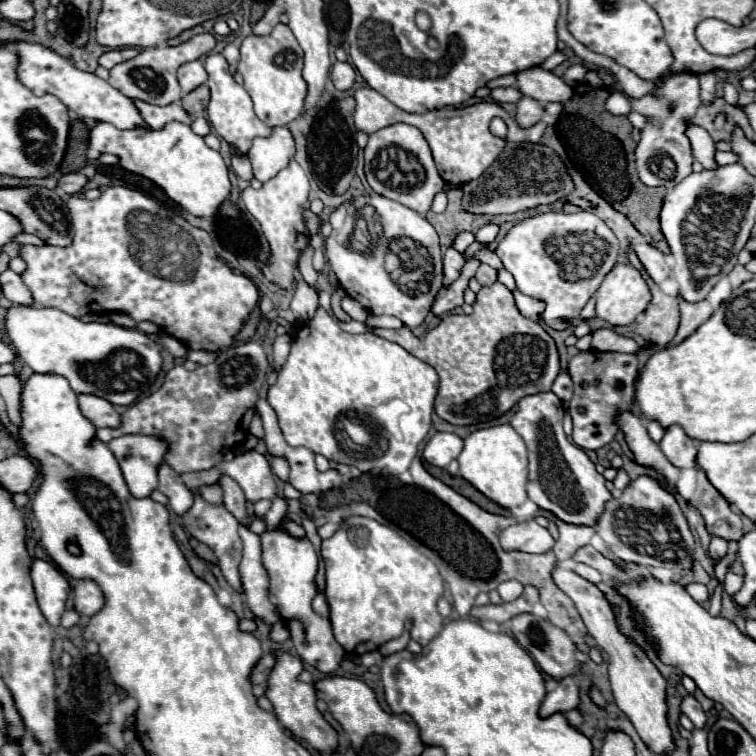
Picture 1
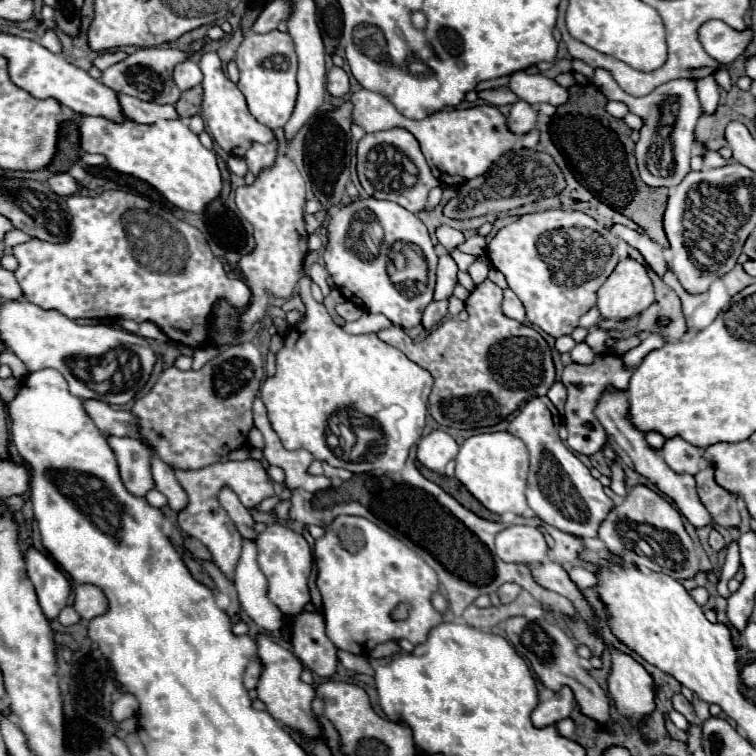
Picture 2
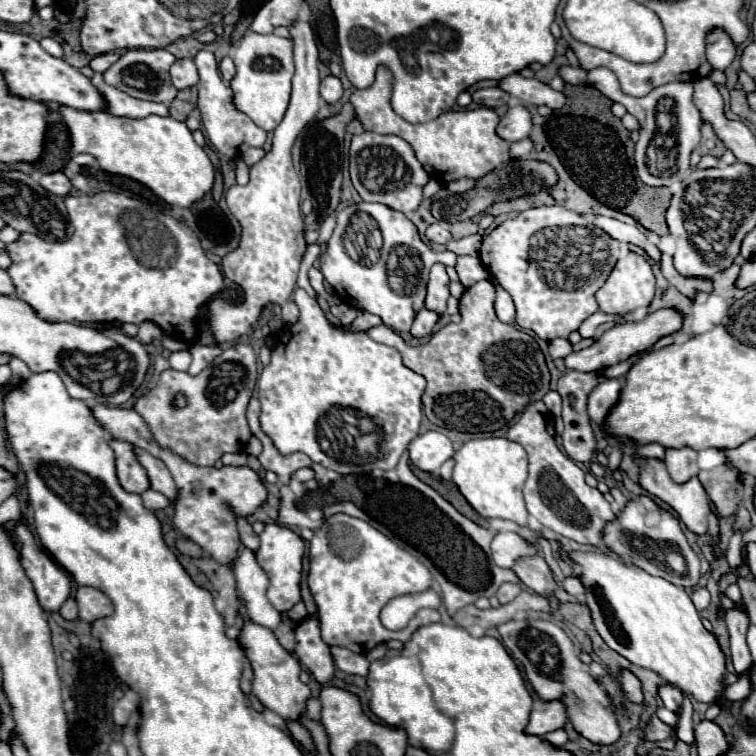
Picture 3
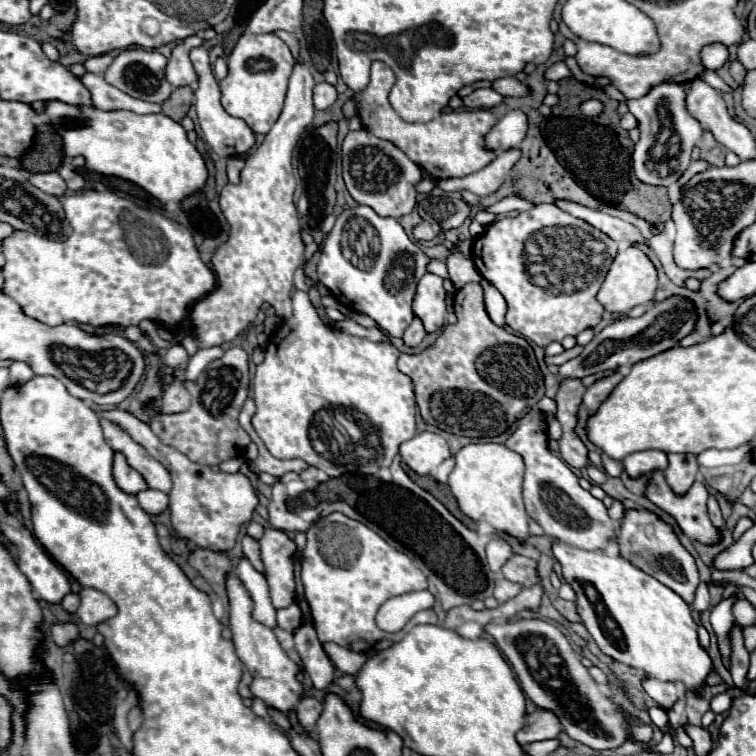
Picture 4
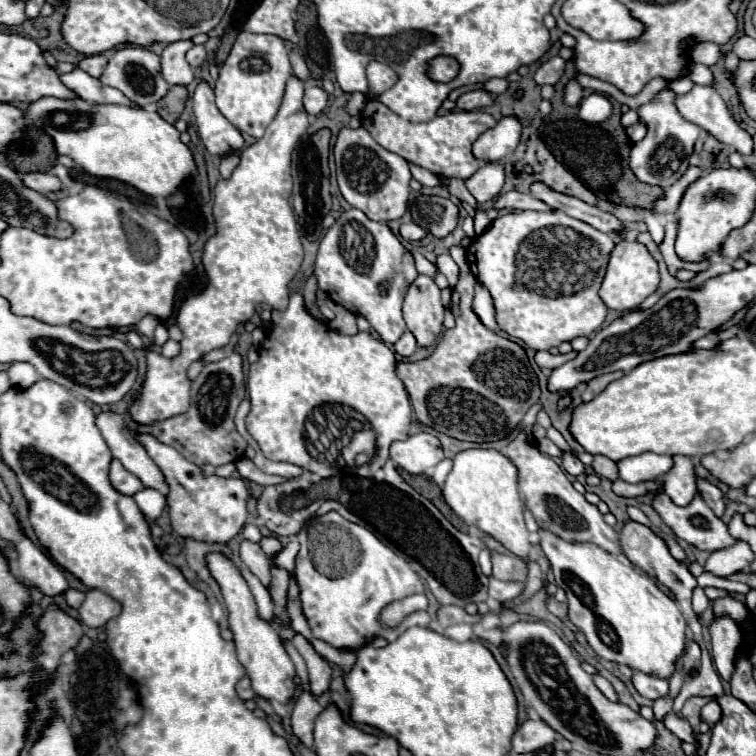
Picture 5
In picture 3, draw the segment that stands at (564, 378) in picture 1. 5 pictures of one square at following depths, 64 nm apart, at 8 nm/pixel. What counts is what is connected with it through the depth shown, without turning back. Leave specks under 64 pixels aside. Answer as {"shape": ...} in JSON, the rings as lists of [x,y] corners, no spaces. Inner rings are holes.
{"shape":[[[548,392],[544,398],[542,398],[542,402],[546,404],[546,408],[550,410],[550,412],[554,412],[556,416],[560,416],[560,408],[562,408],[562,398],[560,398],[560,394],[558,392]]]}

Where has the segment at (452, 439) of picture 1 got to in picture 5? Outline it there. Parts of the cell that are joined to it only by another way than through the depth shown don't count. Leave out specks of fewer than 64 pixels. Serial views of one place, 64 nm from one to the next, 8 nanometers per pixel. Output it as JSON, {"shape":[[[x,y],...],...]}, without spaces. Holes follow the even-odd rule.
{"shape":[[[418,432],[402,442],[390,446],[390,460],[410,474],[424,474],[424,470],[444,460],[440,440],[428,432]]]}

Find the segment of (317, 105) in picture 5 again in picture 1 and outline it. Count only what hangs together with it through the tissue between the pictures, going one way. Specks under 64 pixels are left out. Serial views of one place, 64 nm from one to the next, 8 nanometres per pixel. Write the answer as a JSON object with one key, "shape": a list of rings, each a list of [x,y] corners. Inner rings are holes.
{"shape":[[[336,62],[330,70],[330,78],[332,78],[332,84],[336,90],[350,90],[354,84],[356,72],[348,62]]]}

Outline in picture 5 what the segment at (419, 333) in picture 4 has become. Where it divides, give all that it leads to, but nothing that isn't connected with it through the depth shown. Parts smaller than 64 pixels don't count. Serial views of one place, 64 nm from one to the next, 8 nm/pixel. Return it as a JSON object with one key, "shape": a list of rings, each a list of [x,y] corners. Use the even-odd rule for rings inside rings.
{"shape":[[[404,332],[402,338],[394,344],[392,350],[394,350],[394,354],[400,356],[400,358],[408,358],[408,356],[412,356],[412,352],[416,350],[416,340],[414,340],[414,336],[412,336],[410,332]]]}

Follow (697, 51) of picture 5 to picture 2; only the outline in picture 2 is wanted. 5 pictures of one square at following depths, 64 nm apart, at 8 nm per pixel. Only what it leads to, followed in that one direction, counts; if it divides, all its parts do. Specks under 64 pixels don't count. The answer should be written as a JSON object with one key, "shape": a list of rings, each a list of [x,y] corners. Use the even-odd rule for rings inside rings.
{"shape":[[[710,20],[700,28],[700,42],[704,50],[722,66],[734,62],[736,56],[740,56],[746,50],[750,36],[750,30],[736,32],[720,20]]]}

